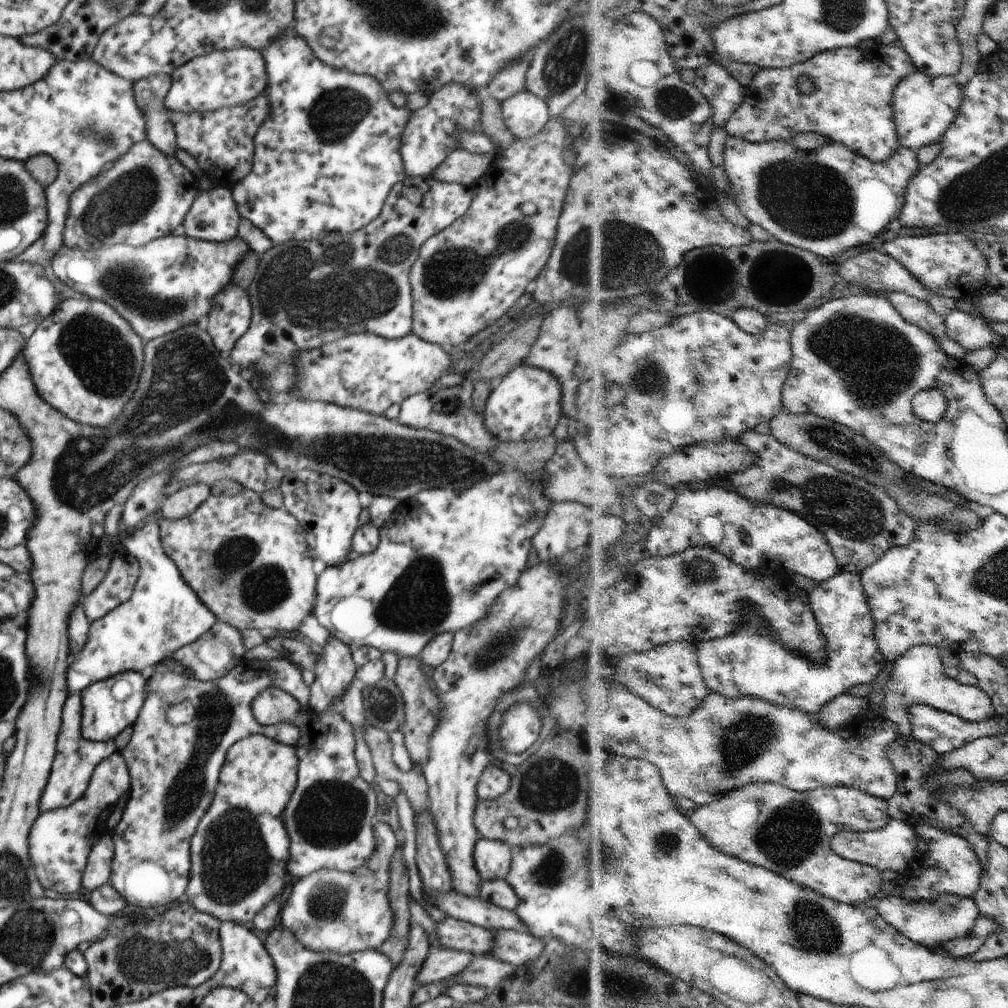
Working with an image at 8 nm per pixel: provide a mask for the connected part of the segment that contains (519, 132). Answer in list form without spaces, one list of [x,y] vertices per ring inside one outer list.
[[[524,90],[501,100],[500,110],[504,126],[513,139],[535,136],[550,120],[546,105]]]

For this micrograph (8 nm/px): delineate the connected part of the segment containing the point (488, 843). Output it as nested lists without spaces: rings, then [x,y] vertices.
[[[478,837],[472,858],[480,880],[504,879],[508,872],[513,848],[496,839]]]

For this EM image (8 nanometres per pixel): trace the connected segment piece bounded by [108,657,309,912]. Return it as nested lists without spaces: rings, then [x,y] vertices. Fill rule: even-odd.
[[[171,657],[155,664],[153,674],[147,678],[145,684],[145,700],[139,710],[139,716],[132,725],[131,738],[125,748],[119,753],[125,760],[129,772],[130,791],[125,800],[121,820],[117,826],[108,832],[113,844],[113,858],[110,862],[110,886],[125,900],[127,905],[137,909],[160,910],[170,907],[176,901],[184,898],[187,882],[189,882],[189,868],[191,866],[189,852],[190,840],[195,833],[199,818],[205,814],[209,802],[213,800],[213,792],[218,782],[218,775],[227,750],[241,738],[253,734],[261,734],[270,740],[293,746],[297,744],[297,736],[301,736],[297,724],[279,722],[278,724],[257,724],[251,716],[250,703],[253,698],[269,686],[284,687],[301,708],[308,707],[309,688],[301,678],[301,670],[285,658],[274,658],[267,661],[242,660],[217,680],[199,681],[181,664],[173,662]],[[187,700],[196,705],[194,719],[187,724],[171,726],[165,719],[165,711],[169,706]]]

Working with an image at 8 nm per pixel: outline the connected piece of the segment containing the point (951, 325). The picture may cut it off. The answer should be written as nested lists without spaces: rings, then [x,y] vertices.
[[[955,310],[949,318],[946,318],[947,332],[949,336],[963,344],[967,351],[982,350],[987,346],[998,349],[1005,339],[997,334],[980,315],[969,314]]]

